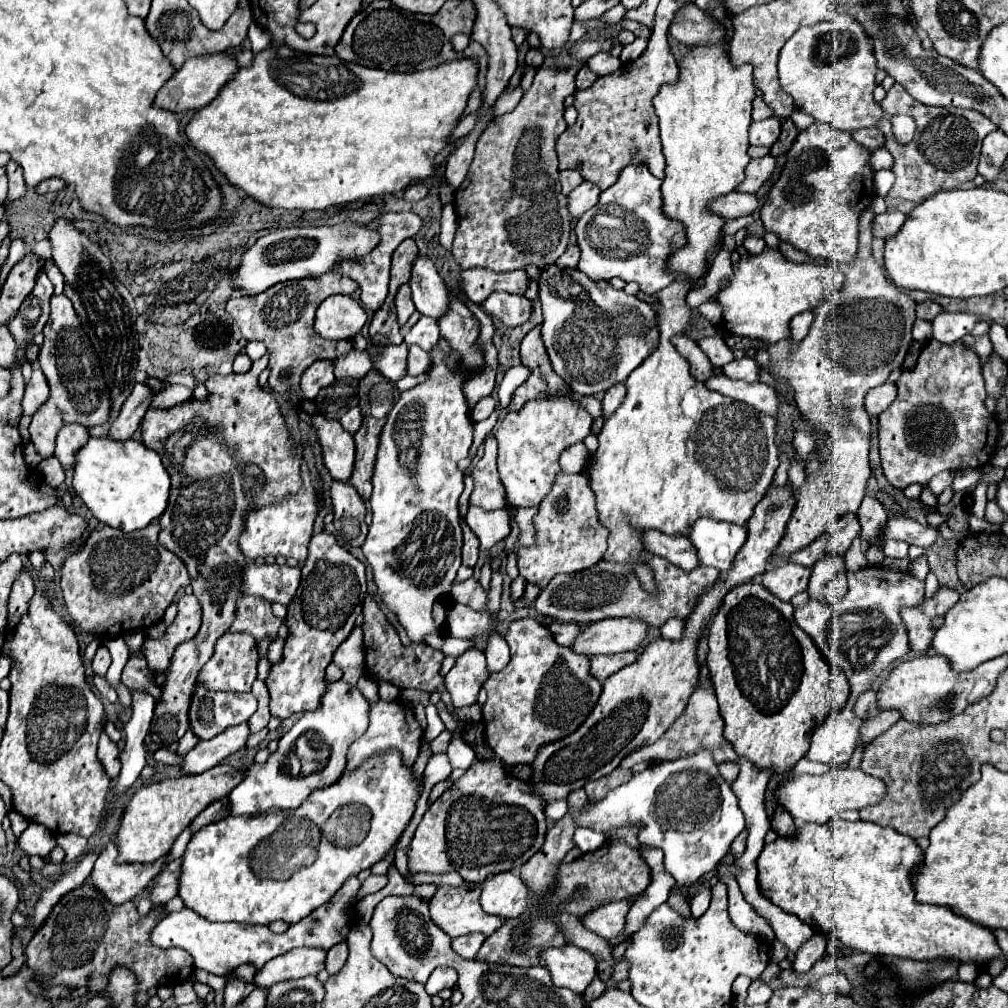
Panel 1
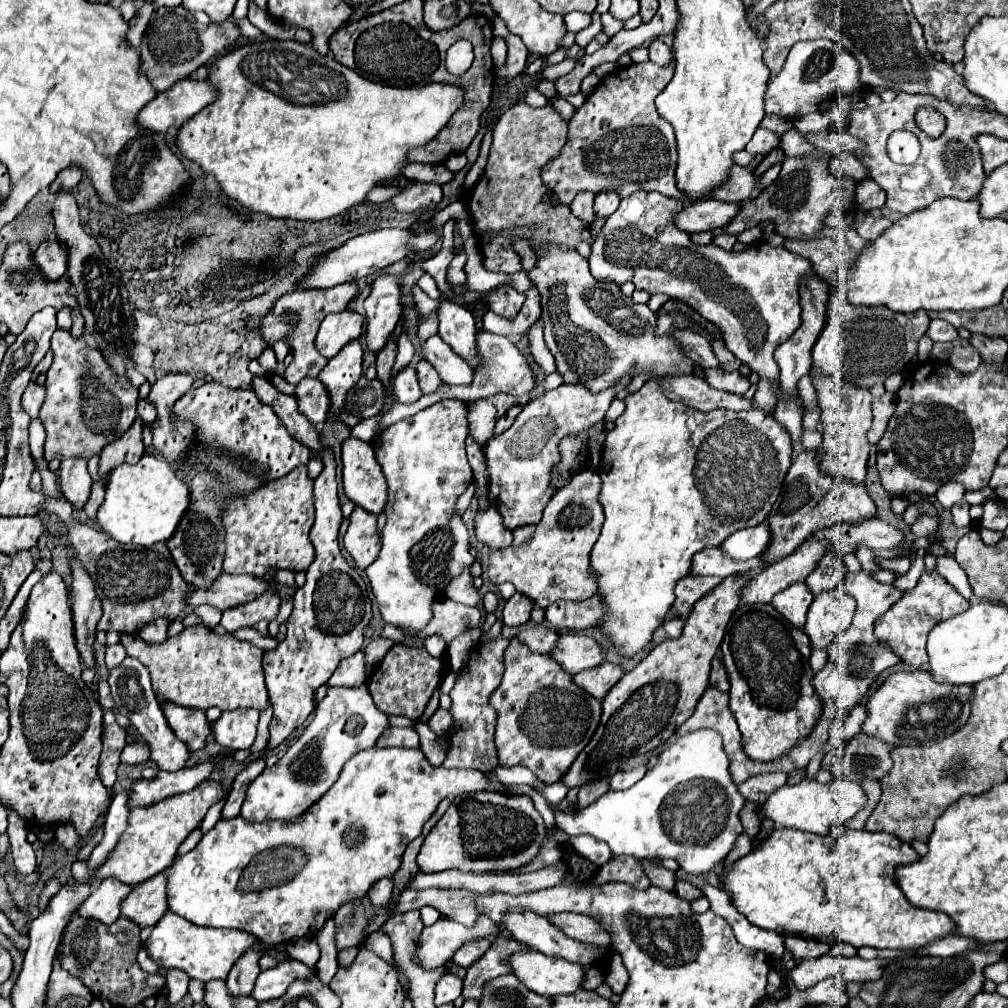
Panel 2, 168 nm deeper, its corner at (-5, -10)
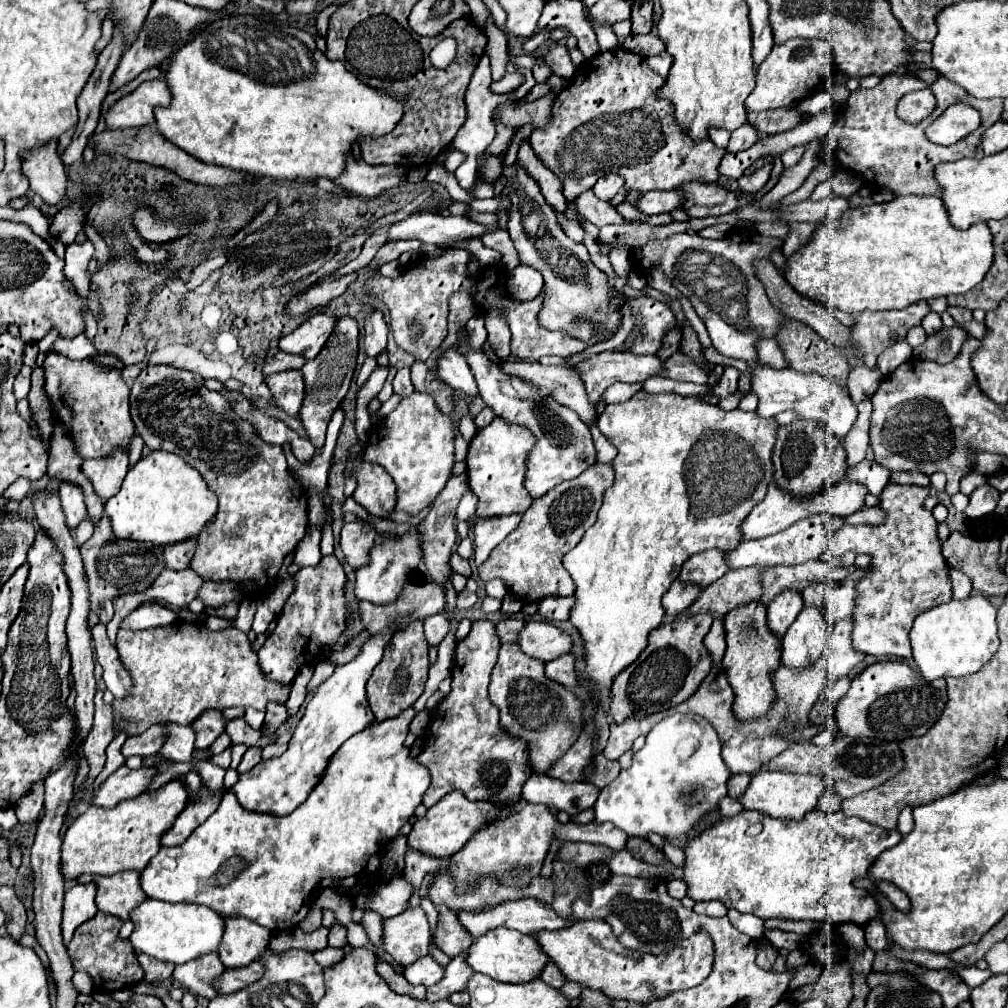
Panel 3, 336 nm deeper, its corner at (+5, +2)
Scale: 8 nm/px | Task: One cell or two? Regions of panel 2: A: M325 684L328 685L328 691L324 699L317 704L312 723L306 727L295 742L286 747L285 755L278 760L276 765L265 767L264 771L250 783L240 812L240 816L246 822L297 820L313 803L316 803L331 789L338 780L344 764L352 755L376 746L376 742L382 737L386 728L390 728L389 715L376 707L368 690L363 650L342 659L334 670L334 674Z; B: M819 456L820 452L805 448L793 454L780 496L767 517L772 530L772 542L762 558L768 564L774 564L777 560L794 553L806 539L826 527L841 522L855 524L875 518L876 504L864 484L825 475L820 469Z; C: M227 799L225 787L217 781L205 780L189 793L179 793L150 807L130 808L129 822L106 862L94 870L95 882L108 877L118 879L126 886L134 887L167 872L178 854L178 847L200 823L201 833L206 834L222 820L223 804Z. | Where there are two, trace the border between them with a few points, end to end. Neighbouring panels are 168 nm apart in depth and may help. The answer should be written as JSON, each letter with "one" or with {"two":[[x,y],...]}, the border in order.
{"A":{"two":[[366,682],[362,682],[357,686],[330,686],[328,688]]},"B":"one","C":{"two":[[225,793],[205,813],[201,822]]}}

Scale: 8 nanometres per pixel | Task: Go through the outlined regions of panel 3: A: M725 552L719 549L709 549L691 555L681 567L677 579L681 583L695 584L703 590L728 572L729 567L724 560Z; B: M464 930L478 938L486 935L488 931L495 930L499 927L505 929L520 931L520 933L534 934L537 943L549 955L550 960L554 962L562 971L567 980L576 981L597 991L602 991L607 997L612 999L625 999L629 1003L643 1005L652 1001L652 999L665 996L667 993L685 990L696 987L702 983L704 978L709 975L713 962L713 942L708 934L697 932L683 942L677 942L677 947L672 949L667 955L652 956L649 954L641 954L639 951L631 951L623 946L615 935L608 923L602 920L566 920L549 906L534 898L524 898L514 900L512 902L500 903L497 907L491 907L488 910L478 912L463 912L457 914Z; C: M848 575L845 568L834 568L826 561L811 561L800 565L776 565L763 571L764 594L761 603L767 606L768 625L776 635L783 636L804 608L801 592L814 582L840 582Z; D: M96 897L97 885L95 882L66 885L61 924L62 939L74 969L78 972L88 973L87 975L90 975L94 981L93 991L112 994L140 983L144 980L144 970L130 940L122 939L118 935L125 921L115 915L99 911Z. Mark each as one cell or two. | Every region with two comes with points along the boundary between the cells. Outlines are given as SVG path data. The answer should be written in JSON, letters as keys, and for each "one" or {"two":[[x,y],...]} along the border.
{"A":"one","B":{"two":[[575,921],[562,928],[541,929],[533,933]]},"C":{"two":[[800,592],[793,589],[782,589],[767,605]]},"D":{"two":[[98,911],[73,932],[67,946]]}}

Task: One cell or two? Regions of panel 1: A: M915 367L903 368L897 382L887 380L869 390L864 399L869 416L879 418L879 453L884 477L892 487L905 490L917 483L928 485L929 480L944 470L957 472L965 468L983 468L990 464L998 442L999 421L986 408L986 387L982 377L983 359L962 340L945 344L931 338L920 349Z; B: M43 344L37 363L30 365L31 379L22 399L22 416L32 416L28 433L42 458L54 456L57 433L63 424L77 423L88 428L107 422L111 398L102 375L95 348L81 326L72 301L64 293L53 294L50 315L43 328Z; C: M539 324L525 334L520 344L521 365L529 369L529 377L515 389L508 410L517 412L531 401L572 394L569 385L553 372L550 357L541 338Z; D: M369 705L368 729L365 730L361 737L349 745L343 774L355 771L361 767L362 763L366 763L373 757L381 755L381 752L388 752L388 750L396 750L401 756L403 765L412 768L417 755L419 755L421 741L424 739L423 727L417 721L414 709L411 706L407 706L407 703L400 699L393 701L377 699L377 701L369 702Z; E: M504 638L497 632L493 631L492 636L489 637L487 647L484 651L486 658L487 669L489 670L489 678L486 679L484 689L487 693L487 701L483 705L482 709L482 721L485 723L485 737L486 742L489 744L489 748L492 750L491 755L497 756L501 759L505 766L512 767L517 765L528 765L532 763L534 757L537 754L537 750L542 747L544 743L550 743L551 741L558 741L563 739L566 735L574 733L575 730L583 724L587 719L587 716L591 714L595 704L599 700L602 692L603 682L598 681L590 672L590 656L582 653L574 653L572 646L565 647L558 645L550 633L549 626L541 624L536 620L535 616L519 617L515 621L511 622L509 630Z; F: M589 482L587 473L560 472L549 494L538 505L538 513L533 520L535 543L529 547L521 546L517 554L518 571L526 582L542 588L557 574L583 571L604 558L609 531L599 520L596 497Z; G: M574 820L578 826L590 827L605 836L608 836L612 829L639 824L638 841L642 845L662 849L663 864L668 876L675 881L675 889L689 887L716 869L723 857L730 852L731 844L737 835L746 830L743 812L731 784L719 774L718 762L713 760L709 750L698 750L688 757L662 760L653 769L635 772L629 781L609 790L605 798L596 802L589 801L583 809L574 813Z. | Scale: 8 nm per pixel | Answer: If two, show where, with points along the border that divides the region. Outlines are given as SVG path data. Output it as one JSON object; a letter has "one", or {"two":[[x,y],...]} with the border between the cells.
{"A":{"two":[[896,382],[894,399],[878,416]]},"B":{"two":[[37,363],[46,378],[49,394],[48,399],[32,416]]},"C":"one","D":"one","E":{"two":[[504,638],[509,647],[508,663],[498,671],[490,673]]},"F":"one","G":"one"}

